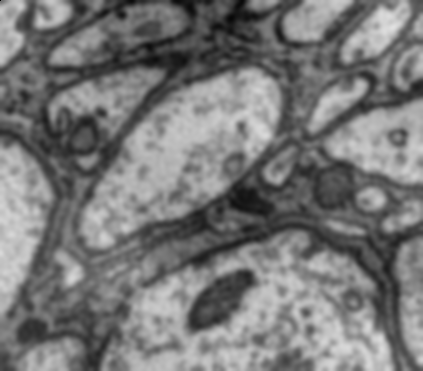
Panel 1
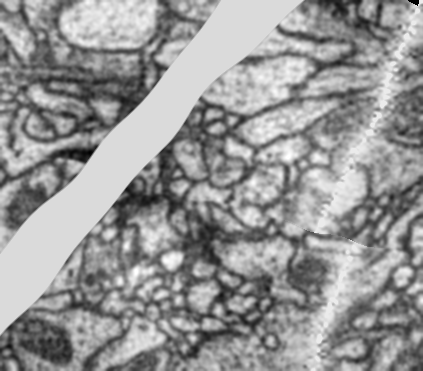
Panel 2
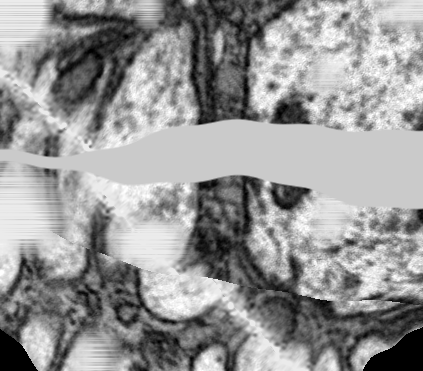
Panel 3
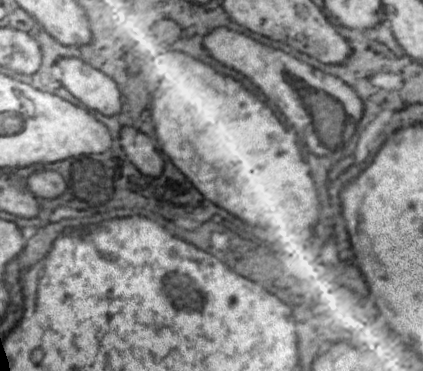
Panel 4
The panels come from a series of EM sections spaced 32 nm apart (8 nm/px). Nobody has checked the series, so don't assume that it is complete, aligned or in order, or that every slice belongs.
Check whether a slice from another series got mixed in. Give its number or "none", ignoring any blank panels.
2

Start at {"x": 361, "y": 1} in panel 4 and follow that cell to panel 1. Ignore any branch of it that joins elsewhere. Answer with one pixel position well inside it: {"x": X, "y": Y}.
{"x": 50, "y": 9}

